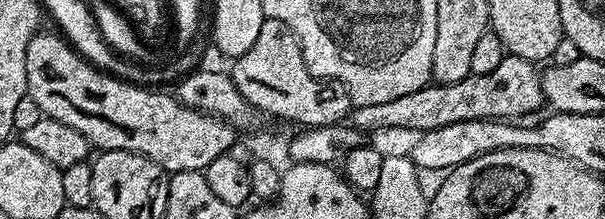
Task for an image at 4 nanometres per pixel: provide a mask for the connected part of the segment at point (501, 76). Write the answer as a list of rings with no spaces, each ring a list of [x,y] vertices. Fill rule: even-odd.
[[[510,54],[504,55],[501,66],[497,66],[497,70],[493,70],[490,74],[481,74],[480,76],[469,75],[461,82],[453,82],[452,84],[436,84],[434,82],[428,83],[426,88],[417,90],[413,94],[401,94],[401,98],[393,98],[393,102],[381,102],[380,104],[360,104],[352,107],[349,113],[349,123],[351,127],[360,130],[368,130],[372,128],[373,131],[379,132],[382,128],[408,128],[411,134],[418,134],[420,132],[428,132],[429,130],[437,130],[441,126],[449,126],[453,122],[469,122],[470,120],[506,120],[508,122],[514,121],[516,118],[523,118],[519,116],[527,116],[530,112],[535,112],[539,107],[544,107],[545,101],[543,98],[543,78],[540,69],[536,67],[532,61],[521,58],[520,56],[512,56]]]

